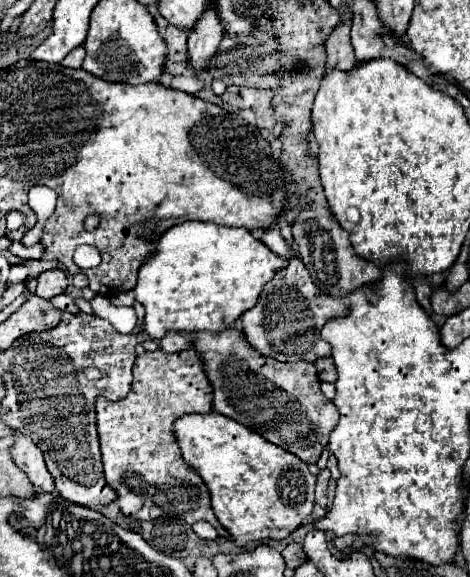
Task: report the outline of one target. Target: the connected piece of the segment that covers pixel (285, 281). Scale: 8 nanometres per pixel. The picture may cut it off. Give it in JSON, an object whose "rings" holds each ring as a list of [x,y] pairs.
{"rings":[[[255,228],[251,230],[251,234],[255,238],[259,238],[263,244],[267,244],[277,256],[283,258],[291,258],[291,266],[283,268],[277,278],[273,278],[261,292],[257,306],[253,310],[249,310],[241,316],[243,320],[243,334],[249,340],[249,344],[263,356],[281,360],[281,362],[299,362],[299,360],[307,360],[307,362],[315,362],[319,356],[329,356],[331,354],[331,346],[325,344],[325,340],[319,336],[323,324],[327,318],[335,318],[335,316],[345,316],[347,314],[347,302],[345,298],[333,298],[333,296],[325,296],[319,292],[319,288],[313,284],[313,280],[309,278],[307,268],[303,266],[303,262],[293,256],[293,248],[285,242],[285,238],[281,236],[281,232],[277,228]]]}

